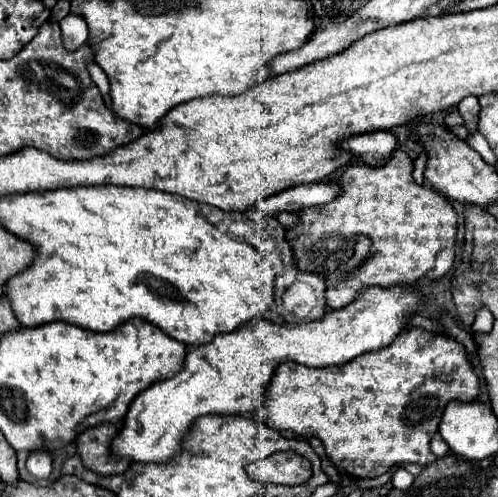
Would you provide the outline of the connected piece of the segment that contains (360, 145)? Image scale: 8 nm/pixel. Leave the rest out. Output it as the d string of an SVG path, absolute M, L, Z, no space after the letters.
M393 132L361 134L361 138L349 138L349 142L345 142L345 150L357 150L361 160L369 166L383 166L397 150L397 144L399 140Z

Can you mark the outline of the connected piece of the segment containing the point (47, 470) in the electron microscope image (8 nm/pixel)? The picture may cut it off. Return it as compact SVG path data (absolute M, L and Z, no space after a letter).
M37 452L37 454L29 454L27 460L27 470L31 476L35 476L37 480L47 480L51 476L53 470L53 460L47 452Z

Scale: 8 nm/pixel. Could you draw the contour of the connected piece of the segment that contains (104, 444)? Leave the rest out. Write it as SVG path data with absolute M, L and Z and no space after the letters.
M105 424L85 430L77 436L75 446L77 454L83 460L83 466L93 470L99 476L111 476L111 474L123 474L129 468L127 460L113 460L109 454L109 442L119 432L121 426Z

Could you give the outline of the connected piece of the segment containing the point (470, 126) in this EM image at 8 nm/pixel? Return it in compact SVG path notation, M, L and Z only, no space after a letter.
M463 98L457 104L457 110L463 116L467 130L475 132L477 130L477 116L479 116L479 102L477 102L477 98Z

